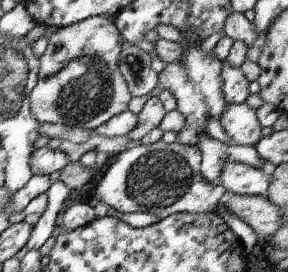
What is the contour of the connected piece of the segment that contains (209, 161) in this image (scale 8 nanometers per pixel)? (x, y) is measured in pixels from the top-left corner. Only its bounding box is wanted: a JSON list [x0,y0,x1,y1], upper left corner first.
[197,135,263,184]

